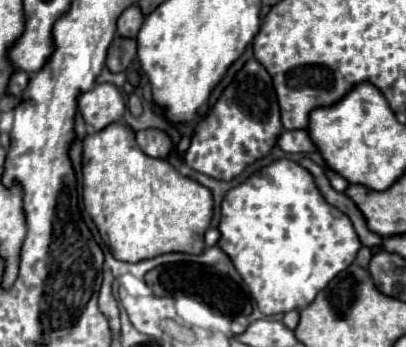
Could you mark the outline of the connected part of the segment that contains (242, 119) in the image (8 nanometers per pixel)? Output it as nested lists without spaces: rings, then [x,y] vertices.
[[[248,60],[236,74],[230,86],[218,98],[214,110],[198,122],[184,162],[206,176],[218,180],[236,178],[248,164],[264,158],[276,144],[276,136],[282,130],[280,108],[276,102],[272,78],[258,60]]]

